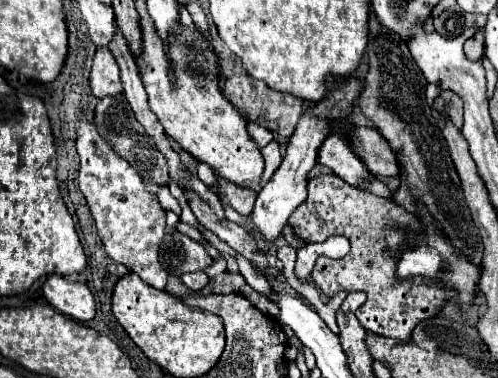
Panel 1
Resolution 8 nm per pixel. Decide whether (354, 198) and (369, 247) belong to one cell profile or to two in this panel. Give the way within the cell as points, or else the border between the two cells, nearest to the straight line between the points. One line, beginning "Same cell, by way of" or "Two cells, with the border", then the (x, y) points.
Same cell, by way of (366, 222)

